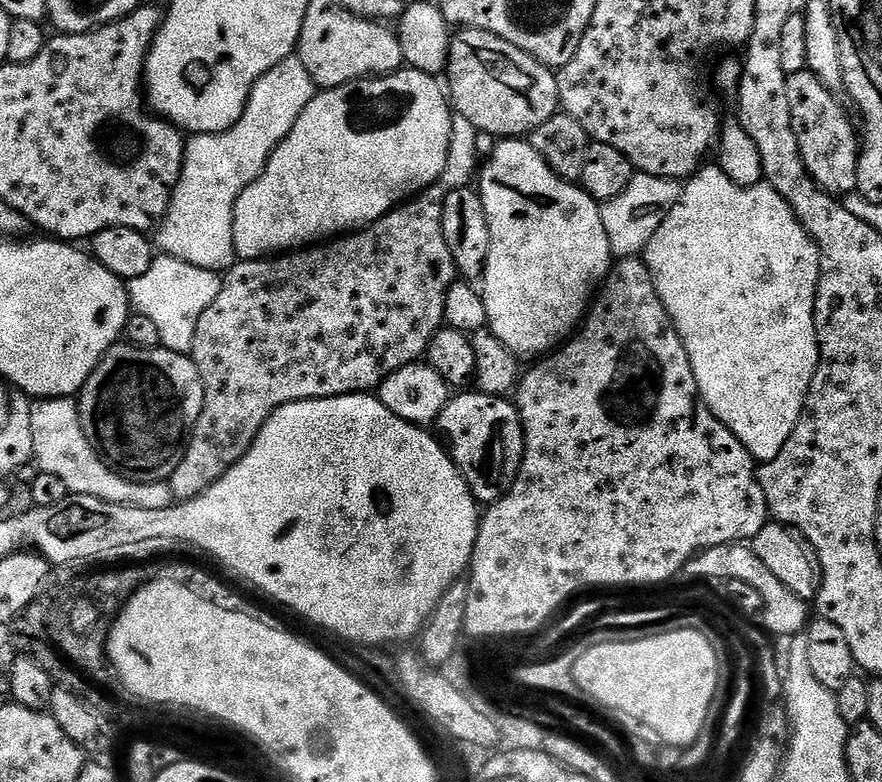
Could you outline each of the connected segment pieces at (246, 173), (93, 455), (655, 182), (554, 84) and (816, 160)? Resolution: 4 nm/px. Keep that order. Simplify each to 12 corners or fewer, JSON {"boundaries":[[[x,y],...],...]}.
{"boundaries":[[[299,55],[225,132],[187,137],[163,255],[237,263],[234,206],[317,91]],[[75,399],[30,410],[35,467],[69,493],[142,510],[174,503],[171,483],[120,475],[94,447]],[[636,172],[600,204],[616,258],[636,258],[682,184]],[[481,28],[448,51],[450,104],[524,138],[557,115],[556,72]],[[807,70],[786,94],[814,182],[855,193],[861,141],[839,95]]]}

